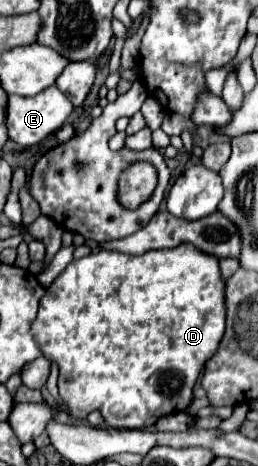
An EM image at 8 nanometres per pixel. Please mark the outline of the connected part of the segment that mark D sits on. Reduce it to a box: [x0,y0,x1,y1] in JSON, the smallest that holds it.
[32,245,224,429]

